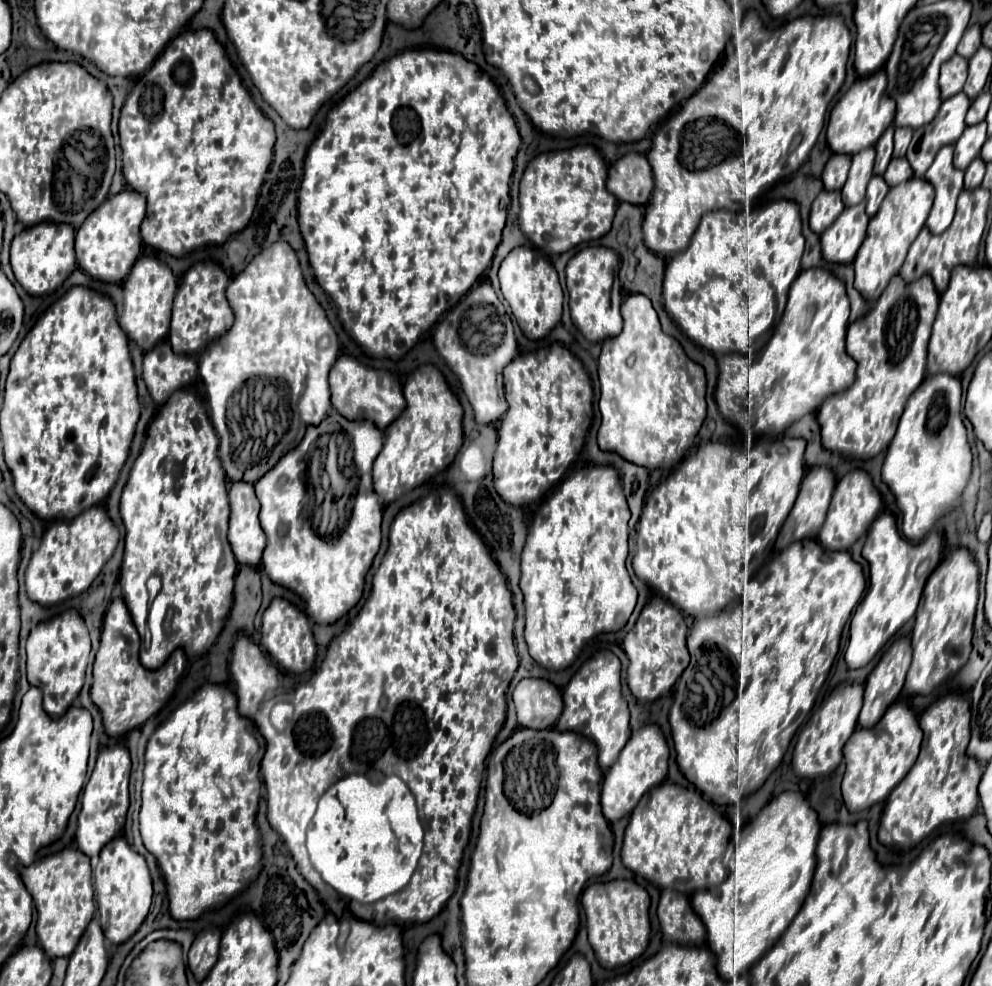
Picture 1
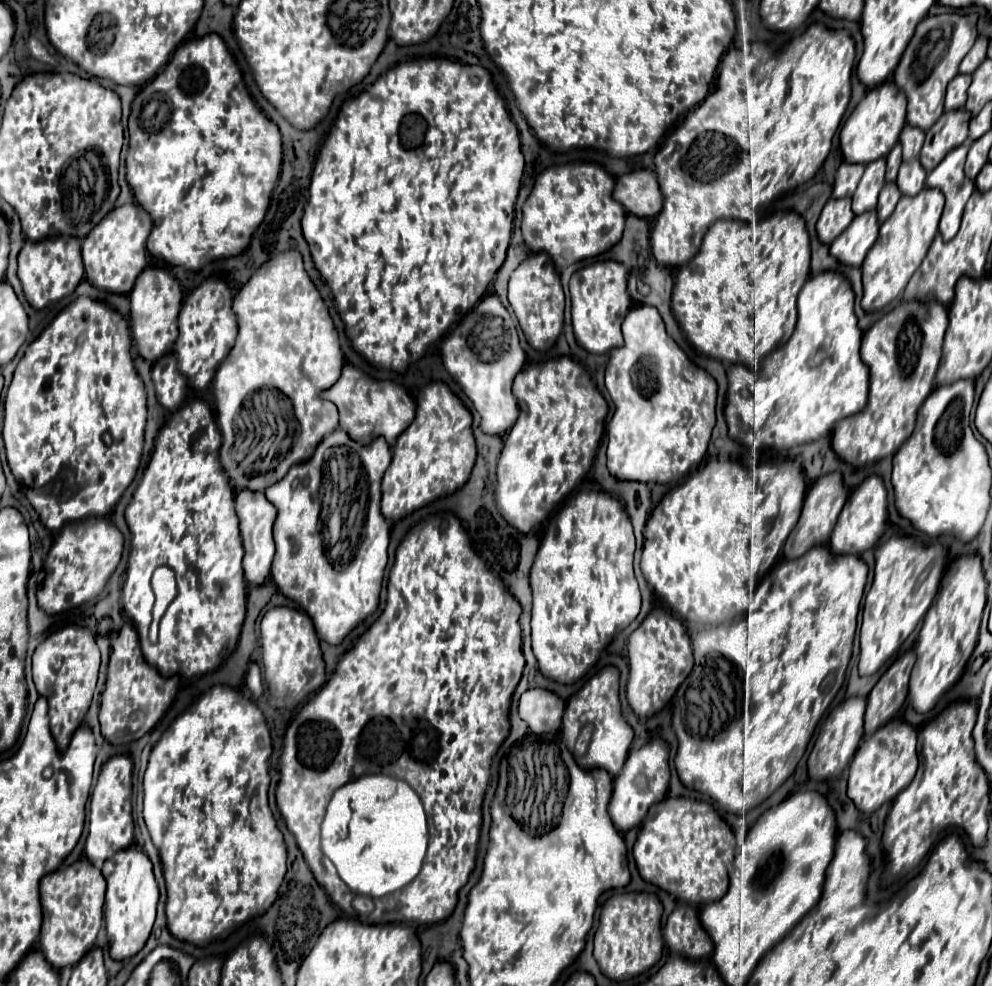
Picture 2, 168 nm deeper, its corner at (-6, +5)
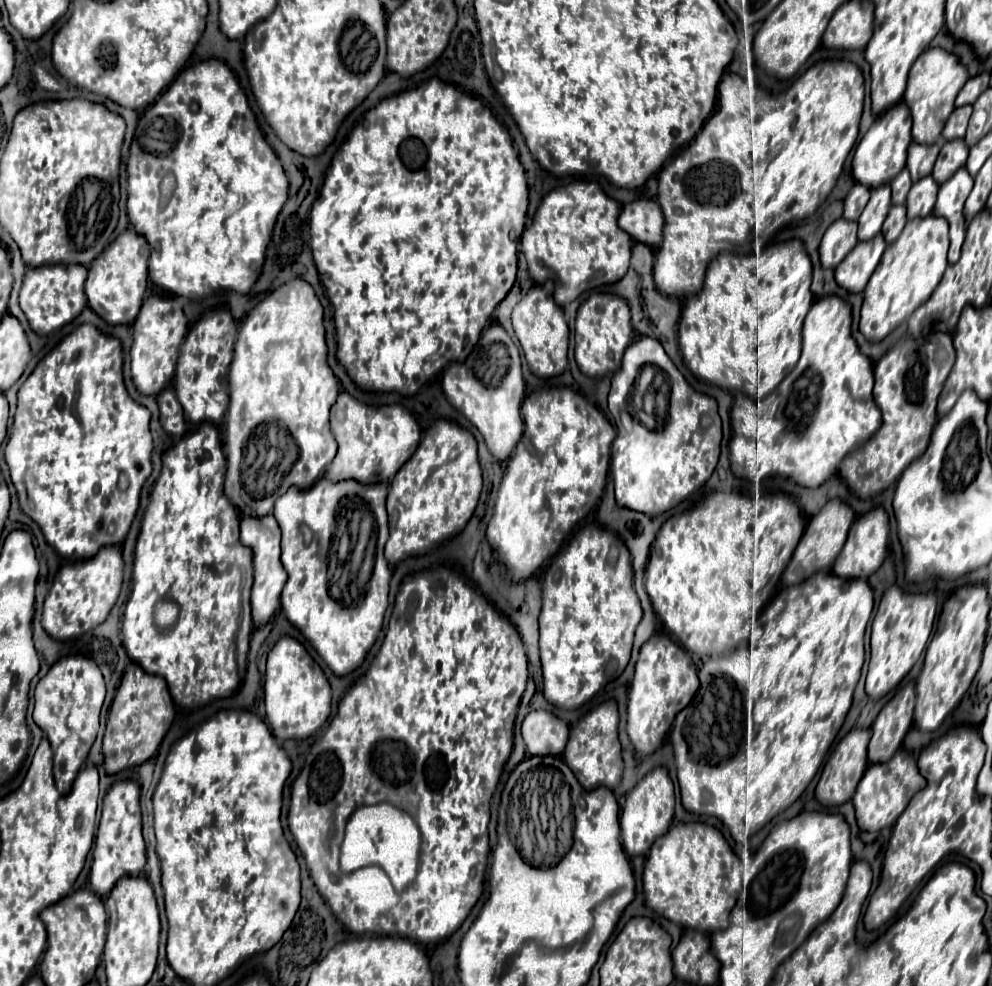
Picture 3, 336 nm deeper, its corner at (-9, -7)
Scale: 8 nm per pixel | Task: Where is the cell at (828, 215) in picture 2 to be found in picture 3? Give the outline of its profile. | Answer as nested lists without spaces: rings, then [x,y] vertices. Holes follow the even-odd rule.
[[[836,219],[826,229],[822,243],[820,243],[822,267],[834,269],[848,255],[848,251],[858,243],[856,231],[858,231],[858,223],[846,221],[846,219]]]

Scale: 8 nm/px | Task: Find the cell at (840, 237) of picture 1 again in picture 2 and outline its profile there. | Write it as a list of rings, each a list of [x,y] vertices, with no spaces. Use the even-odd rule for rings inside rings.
[[[875,211],[857,215],[851,221],[849,229],[845,229],[845,233],[841,233],[841,237],[837,237],[831,243],[829,251],[839,263],[861,267],[867,251],[877,241],[877,233],[879,233],[879,221]]]

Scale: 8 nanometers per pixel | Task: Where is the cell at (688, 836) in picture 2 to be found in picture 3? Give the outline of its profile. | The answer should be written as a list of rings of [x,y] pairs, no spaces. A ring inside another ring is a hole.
[[[672,823],[646,855],[642,883],[646,905],[658,915],[700,931],[728,927],[728,915],[740,893],[742,863],[724,835],[706,823]]]

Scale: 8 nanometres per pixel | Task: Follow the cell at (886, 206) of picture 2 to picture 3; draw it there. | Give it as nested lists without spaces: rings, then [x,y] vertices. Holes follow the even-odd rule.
[[[892,205],[890,207],[890,213],[882,225],[882,235],[886,239],[886,243],[892,243],[900,231],[904,229],[906,225],[906,207],[904,205]]]

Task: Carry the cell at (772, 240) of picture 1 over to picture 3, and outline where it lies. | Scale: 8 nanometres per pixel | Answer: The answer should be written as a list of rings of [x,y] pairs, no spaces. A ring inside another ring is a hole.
[[[800,239],[768,245],[750,255],[730,251],[716,255],[708,263],[702,289],[686,299],[678,323],[680,351],[690,371],[726,391],[740,391],[752,399],[766,397],[794,369],[800,357],[804,317],[814,303],[810,281],[812,263]]]

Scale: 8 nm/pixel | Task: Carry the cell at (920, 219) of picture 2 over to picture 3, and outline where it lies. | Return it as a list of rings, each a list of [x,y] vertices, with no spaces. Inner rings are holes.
[[[926,215],[910,219],[900,237],[886,247],[880,265],[864,289],[860,331],[868,341],[876,343],[884,339],[932,295],[948,265],[948,243],[948,221],[944,221],[944,217]]]

